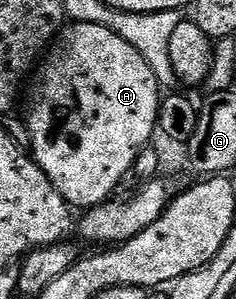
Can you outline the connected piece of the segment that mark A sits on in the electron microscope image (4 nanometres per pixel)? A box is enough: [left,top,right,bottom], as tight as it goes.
[26,23,162,211]

